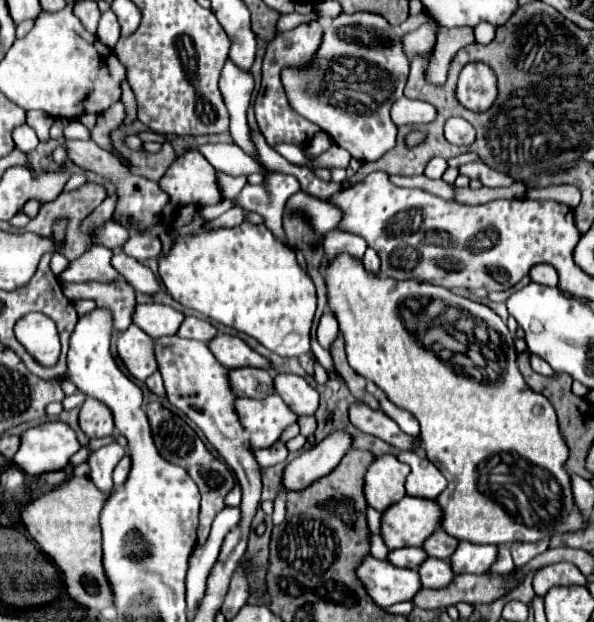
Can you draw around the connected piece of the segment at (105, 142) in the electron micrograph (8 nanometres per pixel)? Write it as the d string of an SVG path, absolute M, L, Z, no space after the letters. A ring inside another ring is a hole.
M122 101L113 104L104 113L98 115L94 129L90 129L90 137L102 147L102 149L116 149L112 145L110 133L119 127L125 119L126 111Z

